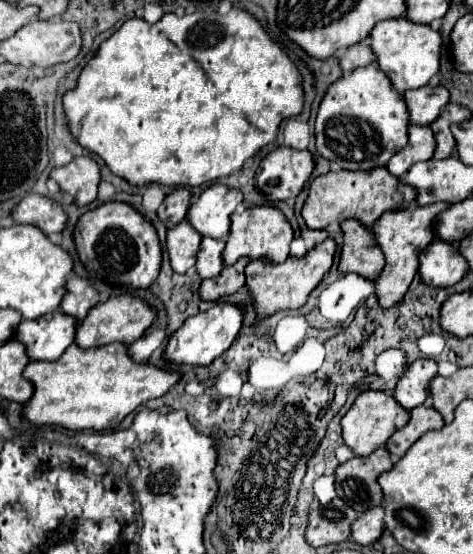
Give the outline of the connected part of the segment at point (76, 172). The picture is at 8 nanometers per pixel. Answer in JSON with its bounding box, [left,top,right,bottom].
[51,156,101,206]

